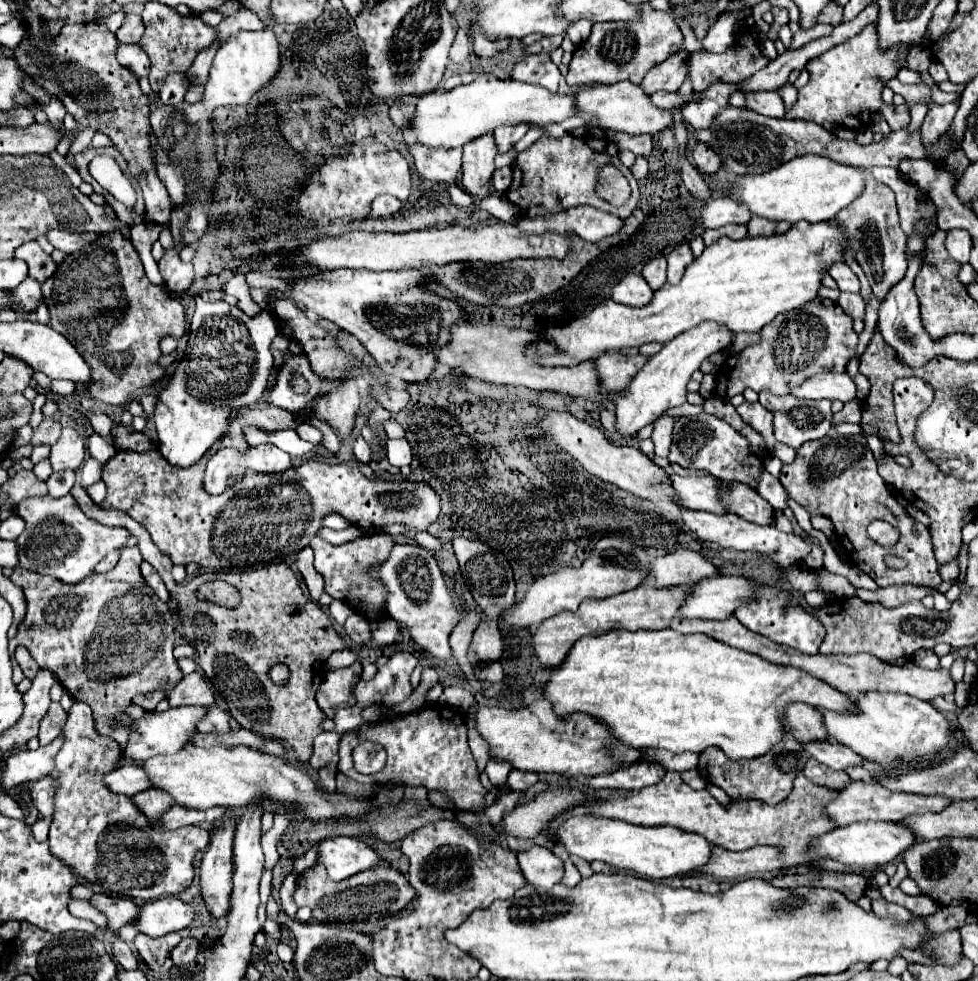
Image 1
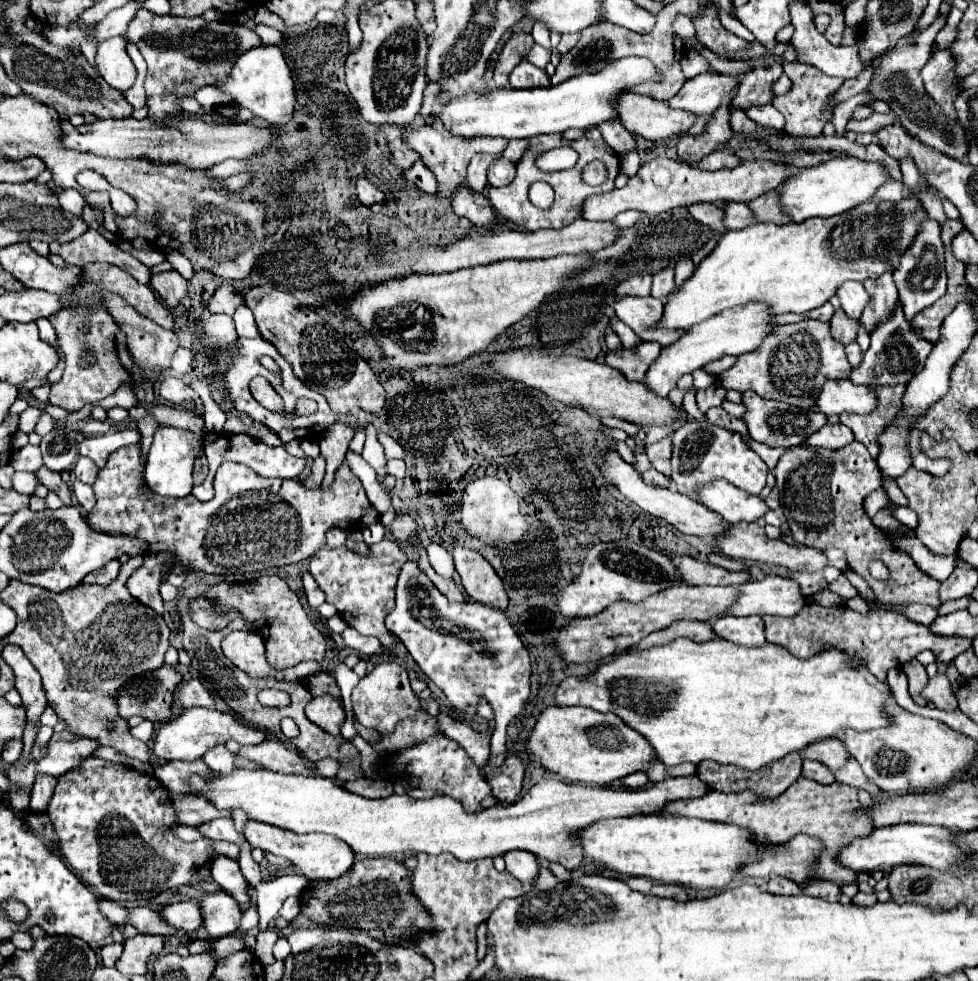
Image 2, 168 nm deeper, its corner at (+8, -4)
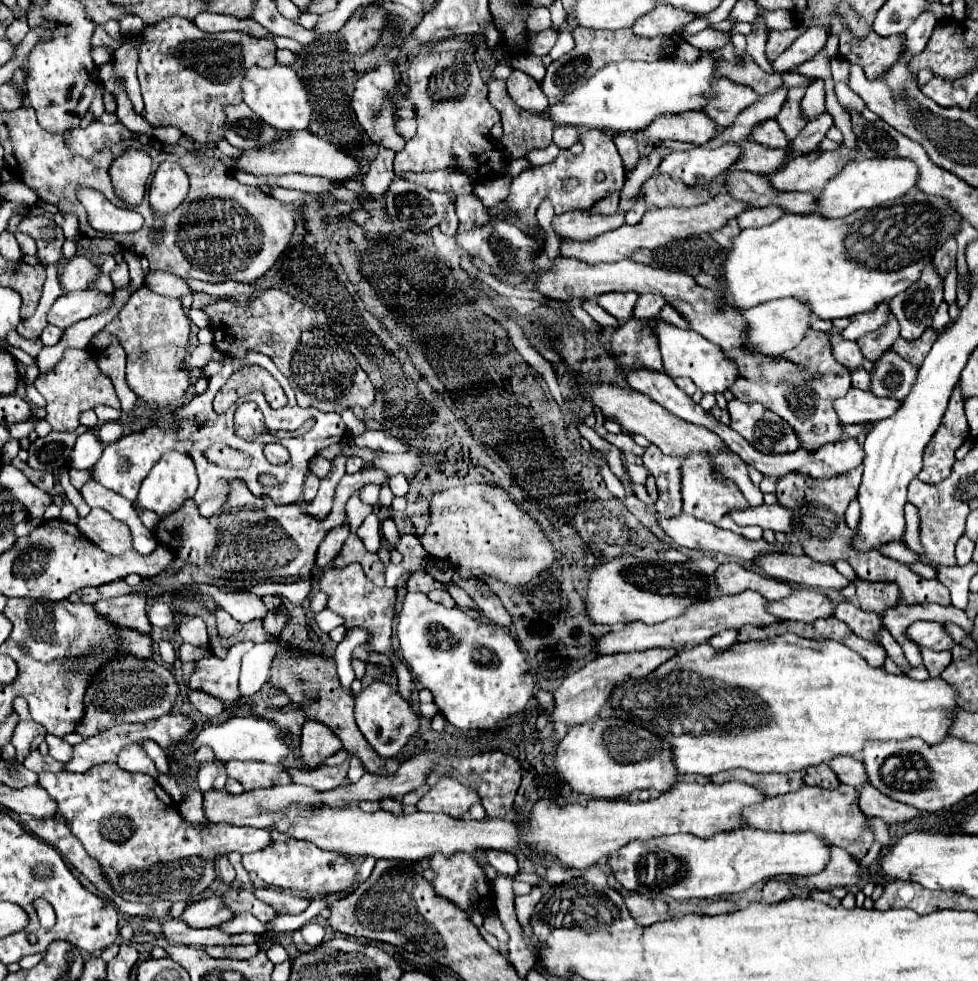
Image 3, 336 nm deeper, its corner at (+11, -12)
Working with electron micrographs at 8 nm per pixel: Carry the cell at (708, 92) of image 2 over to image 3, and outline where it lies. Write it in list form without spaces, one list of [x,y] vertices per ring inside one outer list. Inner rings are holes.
[[[723,77],[715,81],[715,91],[717,97],[707,103],[705,113],[711,115],[711,119],[715,119],[721,127],[731,127],[743,109],[759,101],[759,95],[751,91],[751,87]]]

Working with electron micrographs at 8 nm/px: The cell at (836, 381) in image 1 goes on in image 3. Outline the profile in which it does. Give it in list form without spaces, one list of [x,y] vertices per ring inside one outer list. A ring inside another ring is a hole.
[[[851,387],[845,397],[835,399],[833,407],[837,411],[841,425],[867,423],[867,421],[875,423],[891,417],[901,407],[901,401],[889,397],[877,397],[871,391]]]

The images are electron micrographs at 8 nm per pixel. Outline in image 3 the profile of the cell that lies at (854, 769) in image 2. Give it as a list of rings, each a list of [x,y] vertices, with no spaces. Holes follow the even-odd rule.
[[[869,783],[863,785],[863,789],[859,791],[859,807],[867,817],[879,817],[883,819],[887,825],[897,825],[897,823],[907,823],[911,819],[921,817],[923,813],[911,805],[903,805],[899,801],[893,801],[889,797],[885,797],[883,793],[879,793],[877,789],[873,789]]]

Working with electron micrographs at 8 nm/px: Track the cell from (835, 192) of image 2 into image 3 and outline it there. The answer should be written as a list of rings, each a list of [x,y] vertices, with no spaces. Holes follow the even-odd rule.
[[[861,159],[849,163],[837,177],[833,177],[827,187],[819,193],[819,207],[817,211],[823,217],[839,219],[847,217],[857,209],[871,209],[885,201],[903,197],[917,185],[919,171],[911,159]]]

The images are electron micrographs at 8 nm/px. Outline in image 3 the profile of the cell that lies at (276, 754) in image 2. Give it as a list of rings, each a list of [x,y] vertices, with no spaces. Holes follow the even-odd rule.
[[[349,761],[337,765],[337,767],[317,767],[315,771],[309,769],[289,769],[291,777],[295,783],[299,785],[309,785],[317,791],[325,791],[325,789],[335,789],[339,785],[345,783],[347,779],[347,771],[349,771]]]

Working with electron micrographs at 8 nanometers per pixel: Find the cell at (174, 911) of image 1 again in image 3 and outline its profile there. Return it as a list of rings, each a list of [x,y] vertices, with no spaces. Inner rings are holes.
[[[211,895],[207,899],[199,899],[193,905],[189,905],[183,915],[179,917],[191,927],[219,927],[219,923],[225,923],[227,919],[233,919],[235,913],[223,903],[223,897]]]

